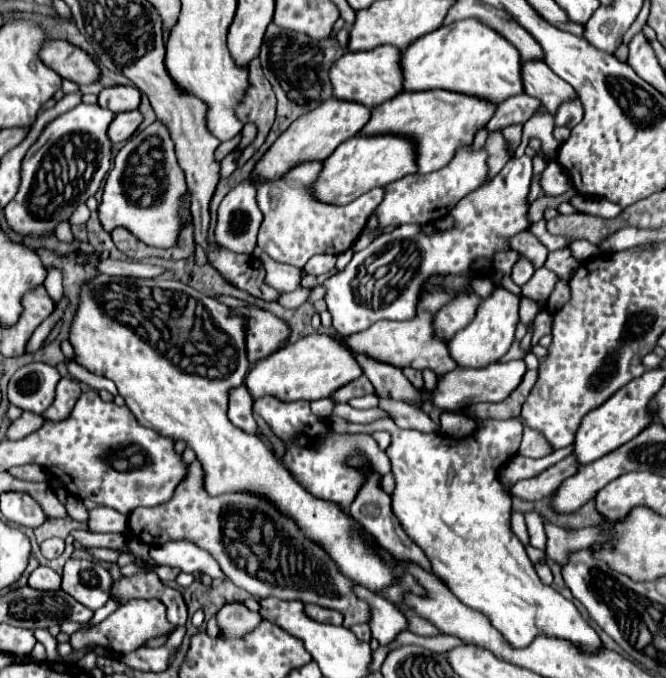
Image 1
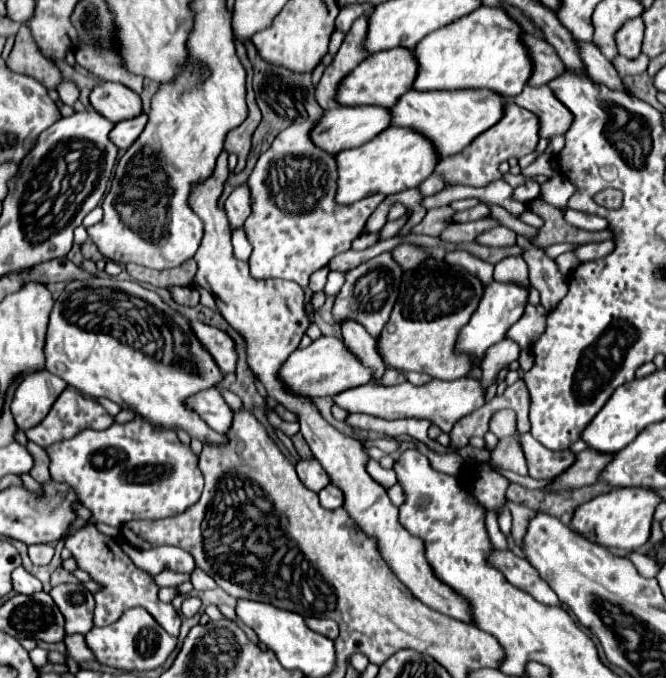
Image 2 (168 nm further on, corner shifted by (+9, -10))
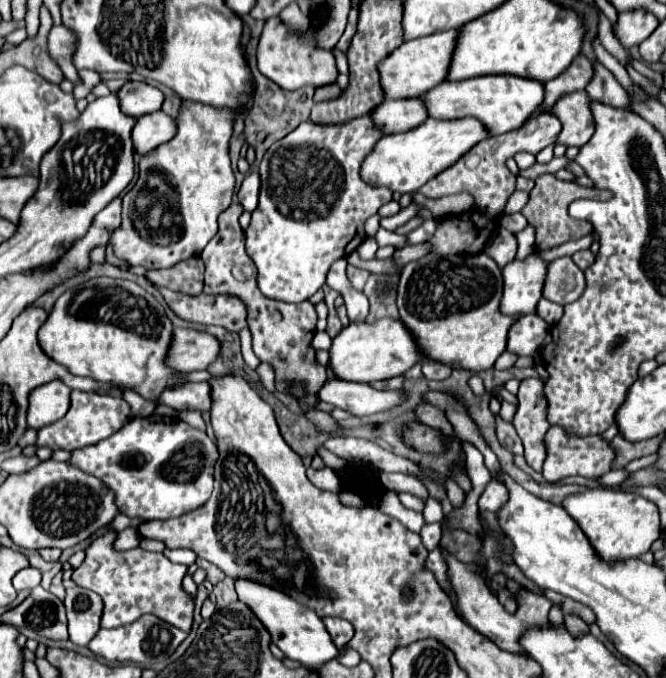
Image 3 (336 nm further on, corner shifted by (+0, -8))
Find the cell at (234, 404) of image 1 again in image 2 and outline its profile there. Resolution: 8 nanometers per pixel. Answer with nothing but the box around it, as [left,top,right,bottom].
[184,388,232,434]

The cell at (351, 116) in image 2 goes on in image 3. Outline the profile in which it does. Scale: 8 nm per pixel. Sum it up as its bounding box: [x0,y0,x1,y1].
[369,98,427,134]

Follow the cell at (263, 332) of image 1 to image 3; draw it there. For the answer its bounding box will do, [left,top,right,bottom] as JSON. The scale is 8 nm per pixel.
[167,328,221,372]

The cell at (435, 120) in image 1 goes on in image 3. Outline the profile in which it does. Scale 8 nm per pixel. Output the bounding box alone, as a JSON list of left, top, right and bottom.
[423,76,543,136]

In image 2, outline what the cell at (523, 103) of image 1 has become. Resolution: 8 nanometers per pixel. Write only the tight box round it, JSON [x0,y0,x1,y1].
[434,102,540,188]

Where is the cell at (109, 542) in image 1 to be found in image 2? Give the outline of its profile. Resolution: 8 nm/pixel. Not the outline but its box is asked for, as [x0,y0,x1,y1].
[66,524,180,636]

